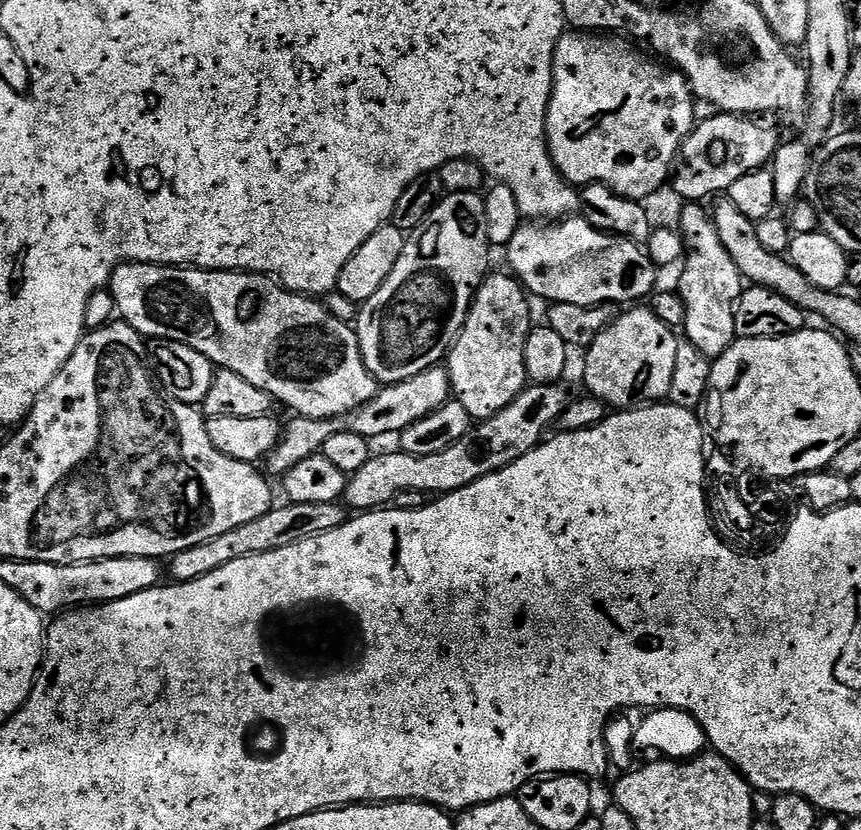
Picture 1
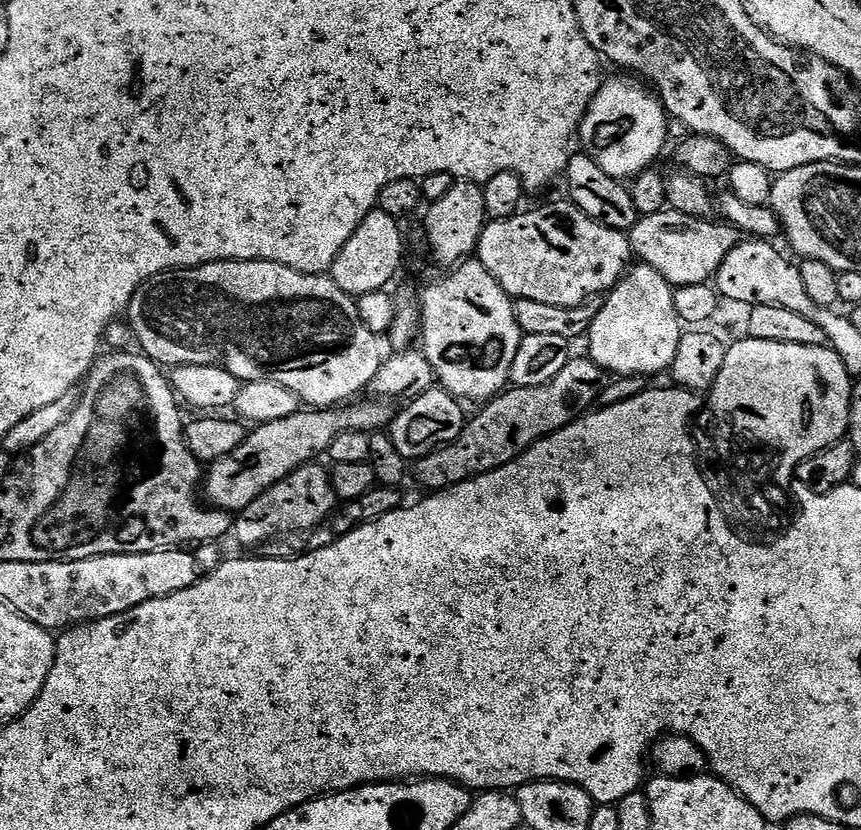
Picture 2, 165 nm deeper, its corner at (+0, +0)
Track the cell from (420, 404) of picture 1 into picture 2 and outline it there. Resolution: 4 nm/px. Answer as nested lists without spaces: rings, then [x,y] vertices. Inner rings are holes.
[[[384,398],[367,399],[348,402],[343,406],[301,410],[298,414],[290,414],[290,418],[282,418],[279,422],[266,422],[253,427],[245,435],[238,450],[211,461],[209,468],[212,469],[209,472],[207,469],[206,479],[202,484],[207,503],[229,514],[239,514],[266,490],[282,482],[282,478],[286,478],[302,465],[323,457],[330,442],[334,442],[338,434],[346,430],[371,434],[387,429],[394,419],[394,408],[388,405],[391,403]]]

